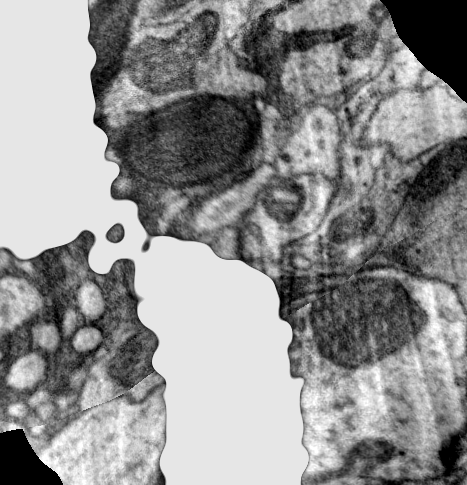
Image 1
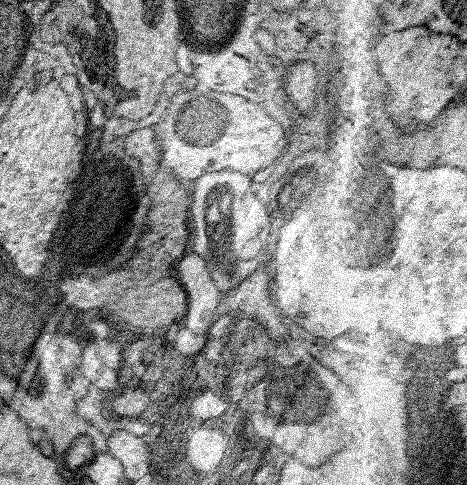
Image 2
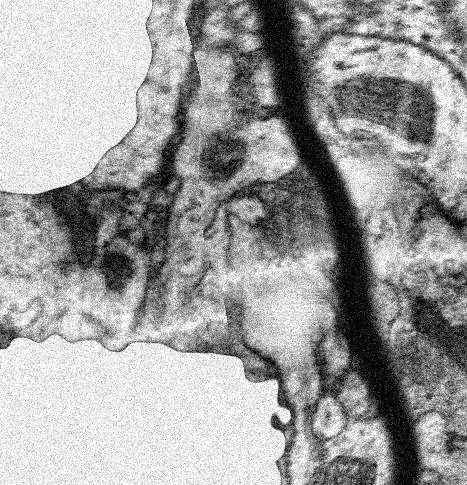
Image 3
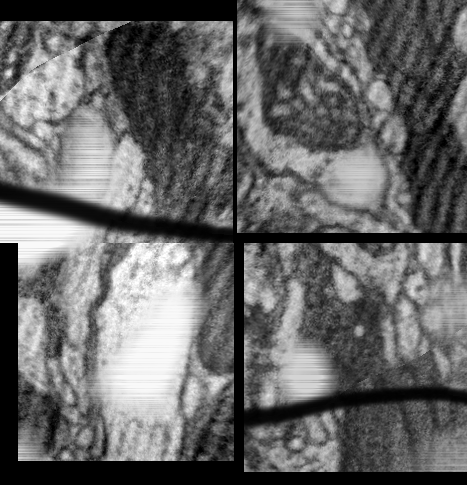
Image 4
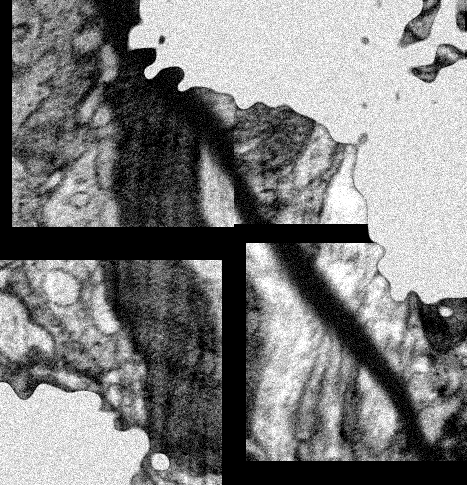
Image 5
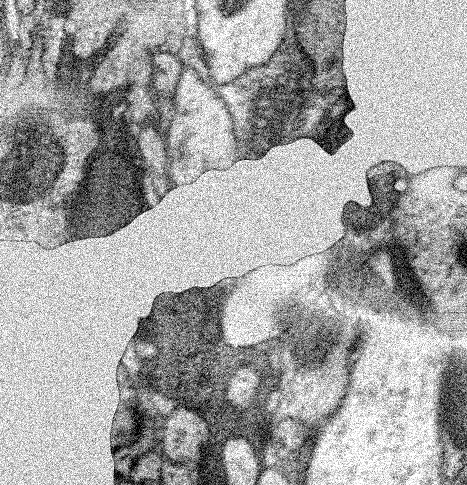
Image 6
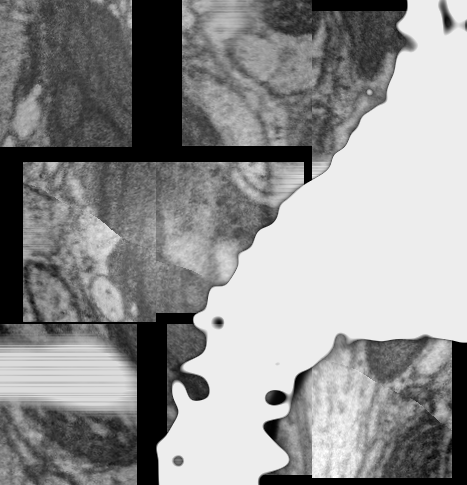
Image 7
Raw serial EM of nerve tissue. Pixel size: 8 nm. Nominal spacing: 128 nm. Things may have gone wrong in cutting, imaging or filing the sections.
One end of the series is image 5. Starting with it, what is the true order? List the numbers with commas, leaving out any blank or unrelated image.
5, 7, 4, 3, 6, 1, 2

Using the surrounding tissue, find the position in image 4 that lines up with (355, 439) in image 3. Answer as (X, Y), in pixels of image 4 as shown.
(381, 278)

